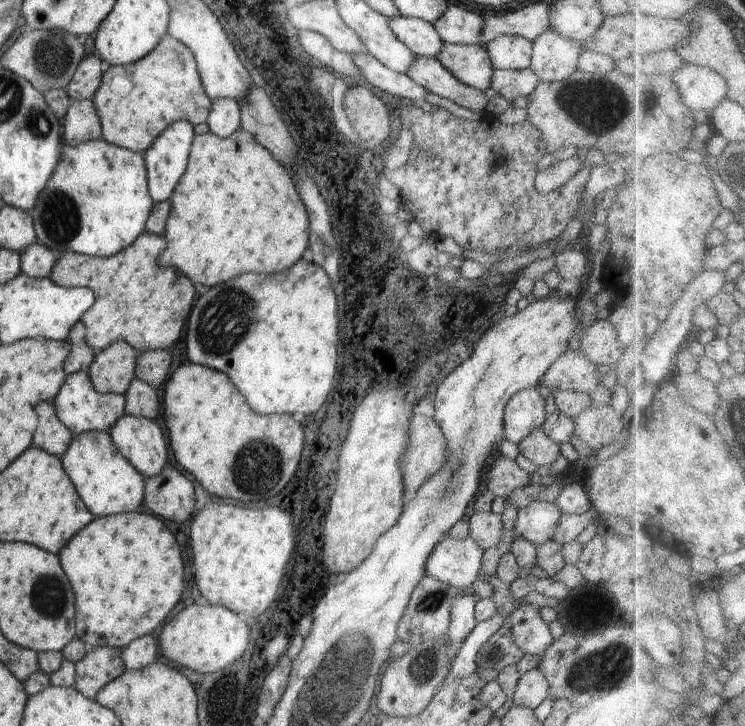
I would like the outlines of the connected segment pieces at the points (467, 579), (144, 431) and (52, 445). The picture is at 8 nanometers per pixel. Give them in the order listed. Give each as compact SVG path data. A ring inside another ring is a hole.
M444 536L428 562L424 564L424 574L434 576L445 585L464 590L481 577L481 564L485 550L482 550L469 536L465 539L454 539Z
M125 414L108 434L117 451L145 477L158 476L168 463L168 442L156 420Z
M52 401L38 402L38 428L34 434L34 447L62 458L74 435L58 418Z

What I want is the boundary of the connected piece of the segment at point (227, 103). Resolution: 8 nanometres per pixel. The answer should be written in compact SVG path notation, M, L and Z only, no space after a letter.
M230 98L213 100L204 121L208 124L210 133L226 138L240 129L240 104Z

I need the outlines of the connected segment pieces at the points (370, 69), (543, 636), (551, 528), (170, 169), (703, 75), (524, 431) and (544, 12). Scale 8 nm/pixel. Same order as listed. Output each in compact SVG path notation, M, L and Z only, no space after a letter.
M368 53L354 54L354 64L360 68L361 76L367 82L392 96L416 101L425 99L428 94L426 88L422 88L414 80L410 80L406 74L386 68Z
M520 604L505 622L523 654L536 654L542 659L553 638L539 611L533 604Z
M532 501L518 509L514 530L535 547L540 546L553 538L561 516L555 502Z
M176 120L168 125L168 128L164 128L164 132L160 133L154 144L142 153L148 170L148 192L154 202L168 201L172 196L173 189L180 182L181 176L184 176L188 166L194 136L194 125L189 120Z
M687 63L678 68L672 78L678 84L684 102L696 108L712 113L719 108L720 102L729 98L728 80L713 68Z
M535 387L514 394L504 412L504 438L520 444L526 436L540 428L547 417L544 402Z
M534 3L504 14L484 15L482 40L490 42L502 35L516 35L533 41L541 32L550 29L550 5Z

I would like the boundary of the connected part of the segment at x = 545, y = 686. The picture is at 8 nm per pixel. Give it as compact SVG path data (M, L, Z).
M536 667L521 674L514 692L513 706L534 709L549 698L550 685L542 671Z

